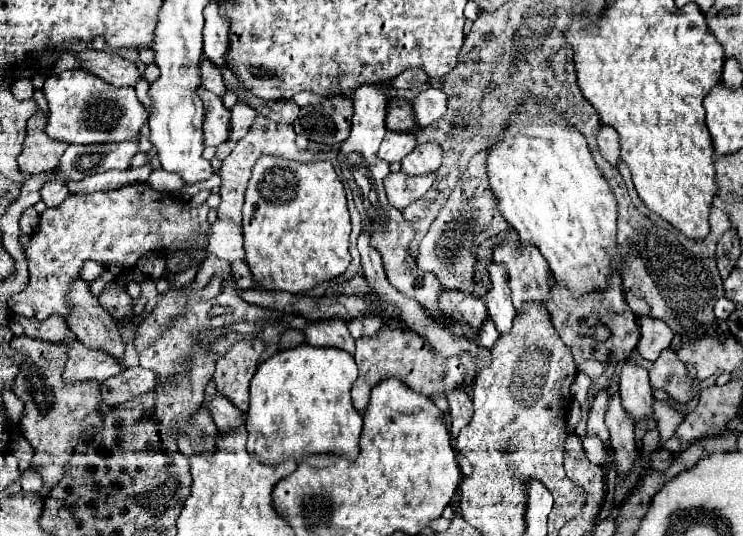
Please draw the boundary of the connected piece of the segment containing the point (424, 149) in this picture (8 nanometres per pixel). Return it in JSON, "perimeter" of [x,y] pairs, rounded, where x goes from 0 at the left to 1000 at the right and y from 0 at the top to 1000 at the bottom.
{"perimeter":[[[567,267],[561,271],[542,300],[542,323],[548,326],[572,326],[572,323],[585,323],[594,312],[596,282],[588,267]]]}

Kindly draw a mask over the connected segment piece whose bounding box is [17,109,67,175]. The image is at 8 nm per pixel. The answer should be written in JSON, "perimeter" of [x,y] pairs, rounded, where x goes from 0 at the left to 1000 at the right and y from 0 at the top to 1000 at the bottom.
{"perimeter":[[[52,203],[36,222],[36,252],[31,263],[28,289],[23,293],[26,315],[36,326],[55,323],[55,319],[74,319],[79,308],[79,293],[90,278],[85,263],[74,263],[61,252],[61,226],[63,215]]]}

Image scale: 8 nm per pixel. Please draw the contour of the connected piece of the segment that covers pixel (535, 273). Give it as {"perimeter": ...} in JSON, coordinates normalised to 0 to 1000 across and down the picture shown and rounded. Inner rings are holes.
{"perimeter":[[[704,450],[699,457],[672,453],[664,461],[664,487],[680,491],[682,498],[693,576],[701,576],[707,562],[734,562],[739,547],[739,494],[725,465]]]}

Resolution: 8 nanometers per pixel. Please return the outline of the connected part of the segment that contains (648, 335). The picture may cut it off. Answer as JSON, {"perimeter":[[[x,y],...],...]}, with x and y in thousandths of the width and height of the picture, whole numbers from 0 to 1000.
{"perimeter":[[[863,591],[860,614],[863,614],[863,629],[860,629],[857,659],[865,670],[882,674],[887,666],[887,659],[900,647],[900,640],[906,632],[906,618],[900,614],[900,606],[895,599],[887,599],[879,591]]]}

